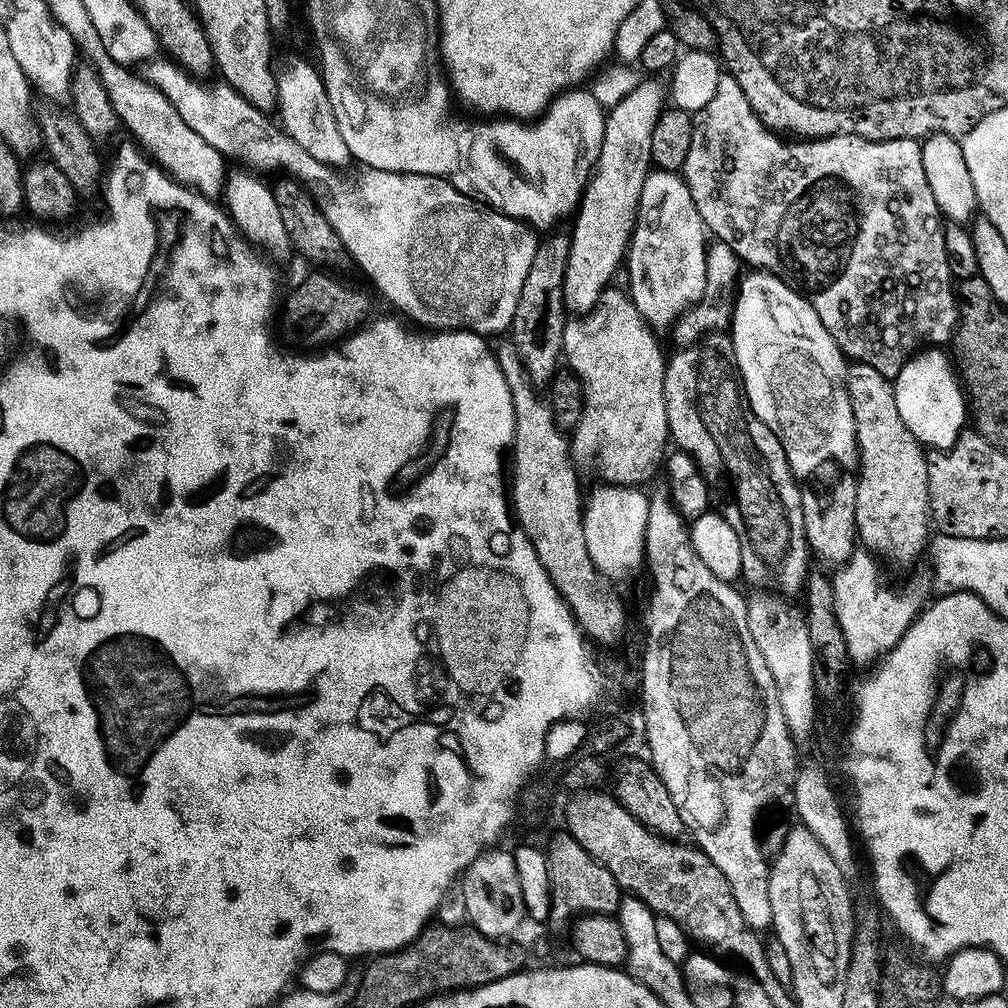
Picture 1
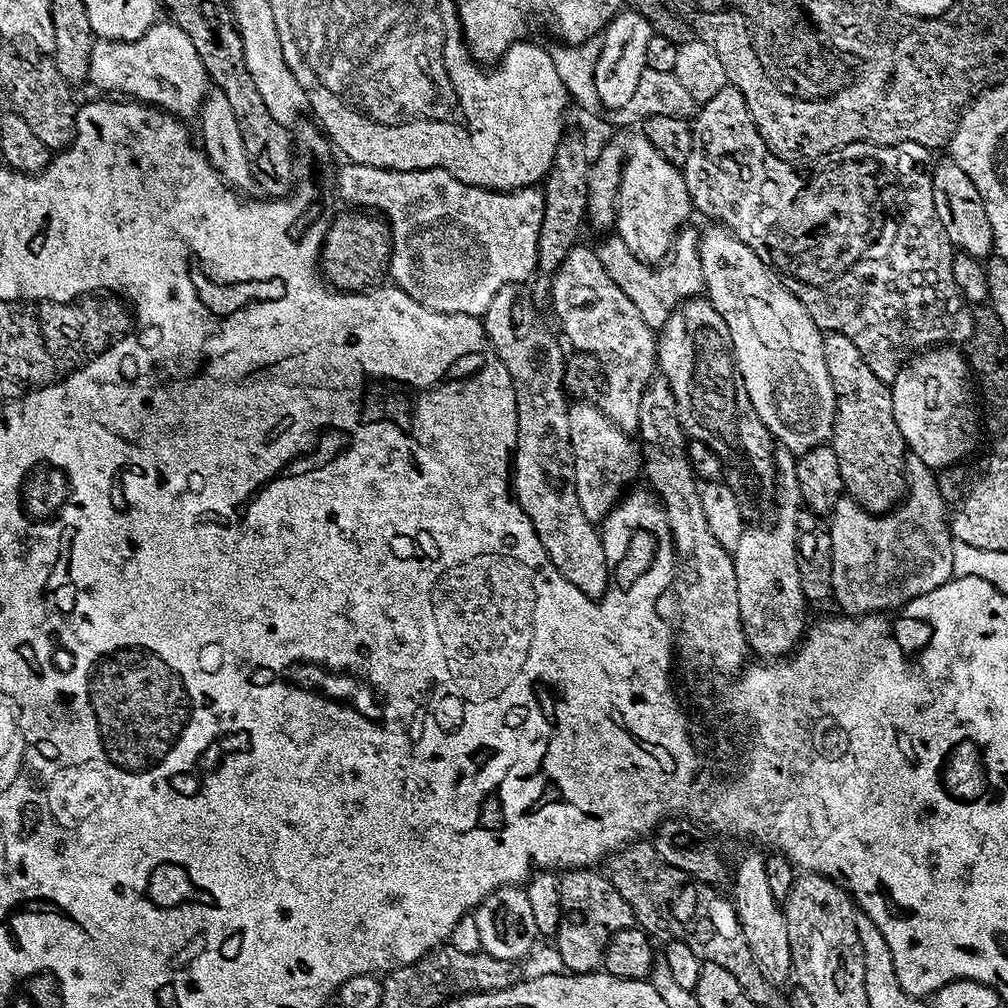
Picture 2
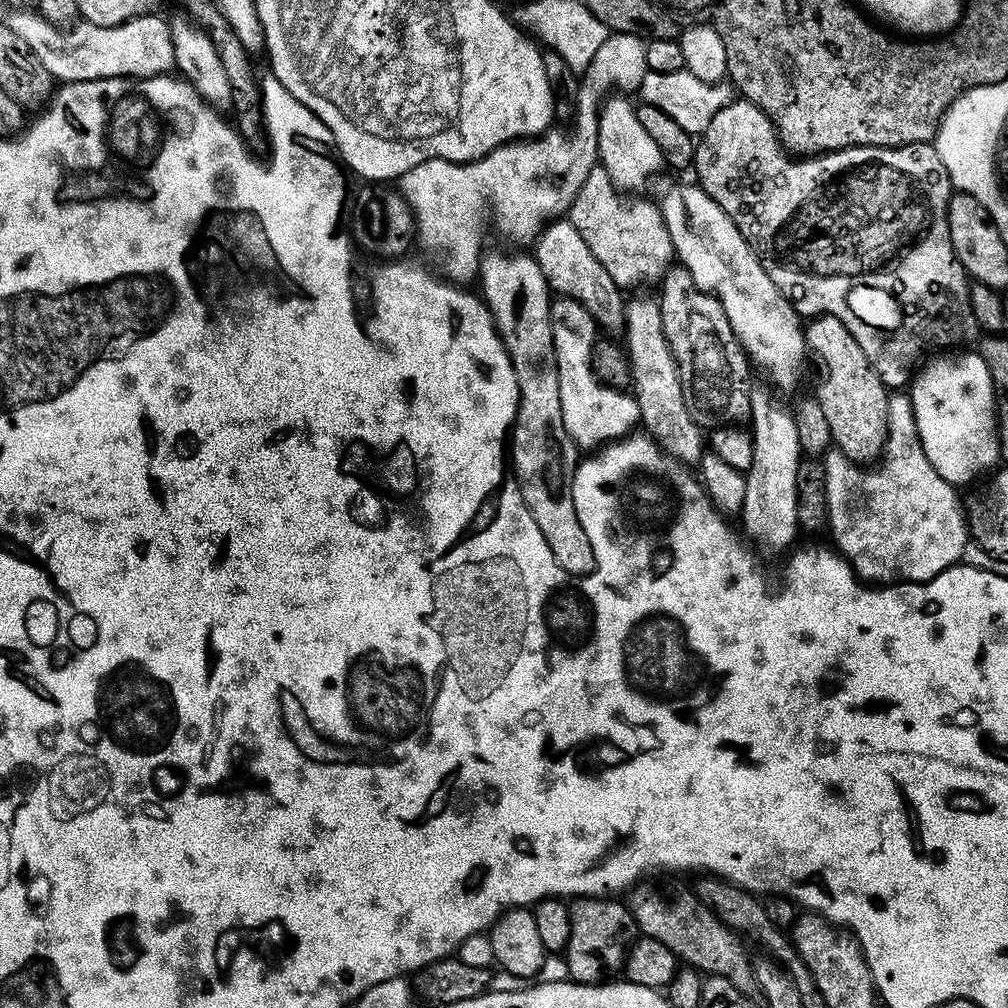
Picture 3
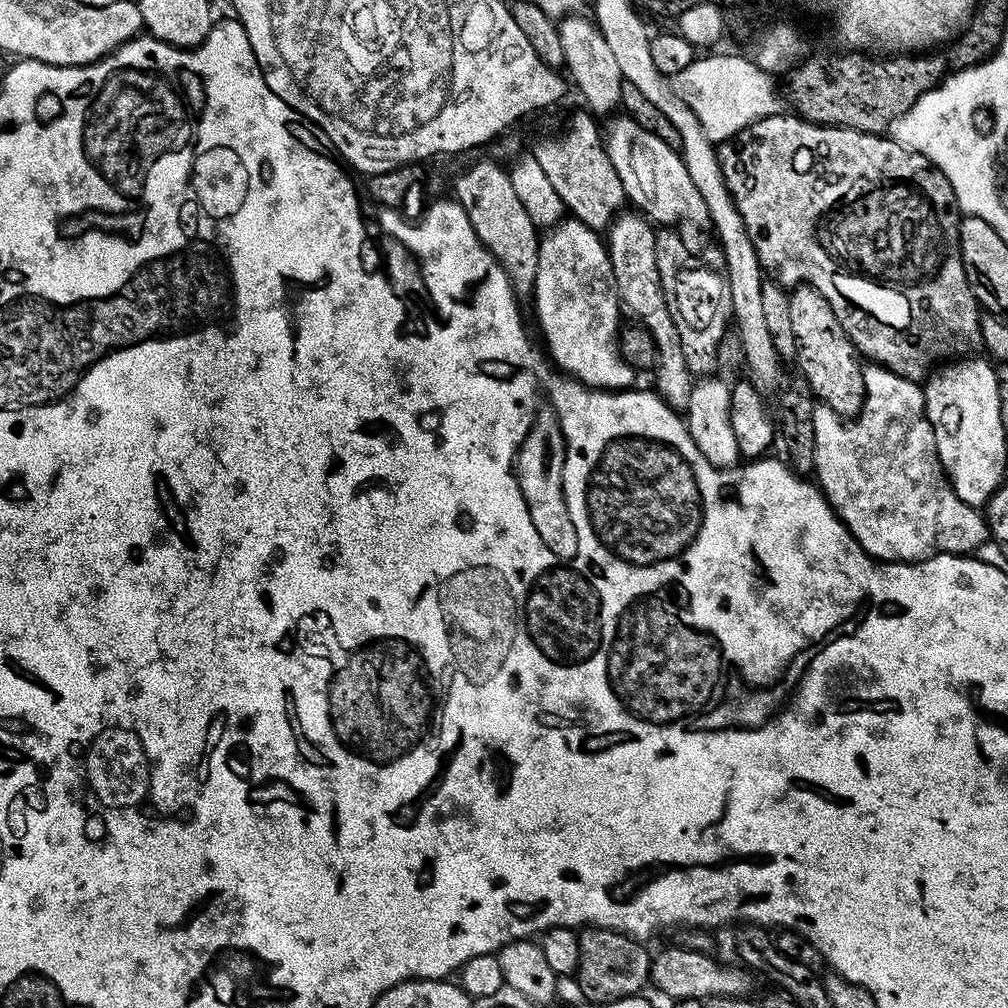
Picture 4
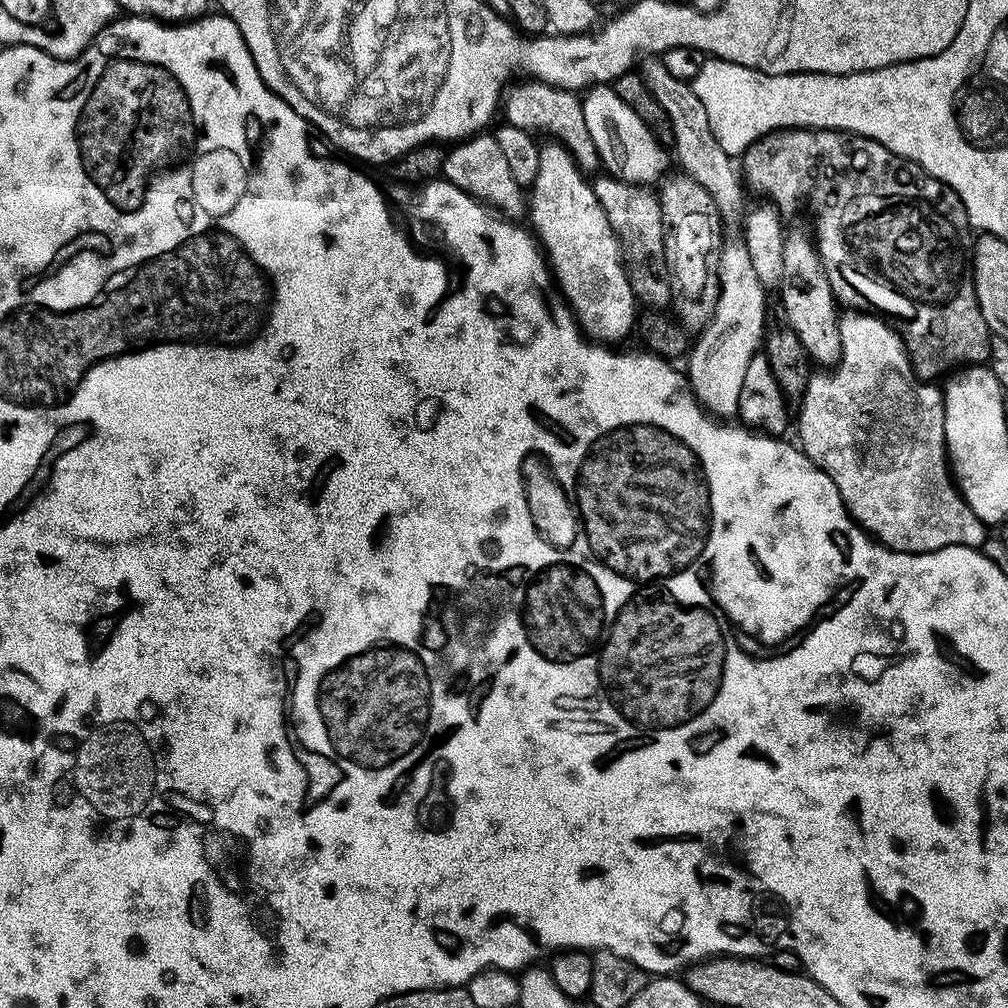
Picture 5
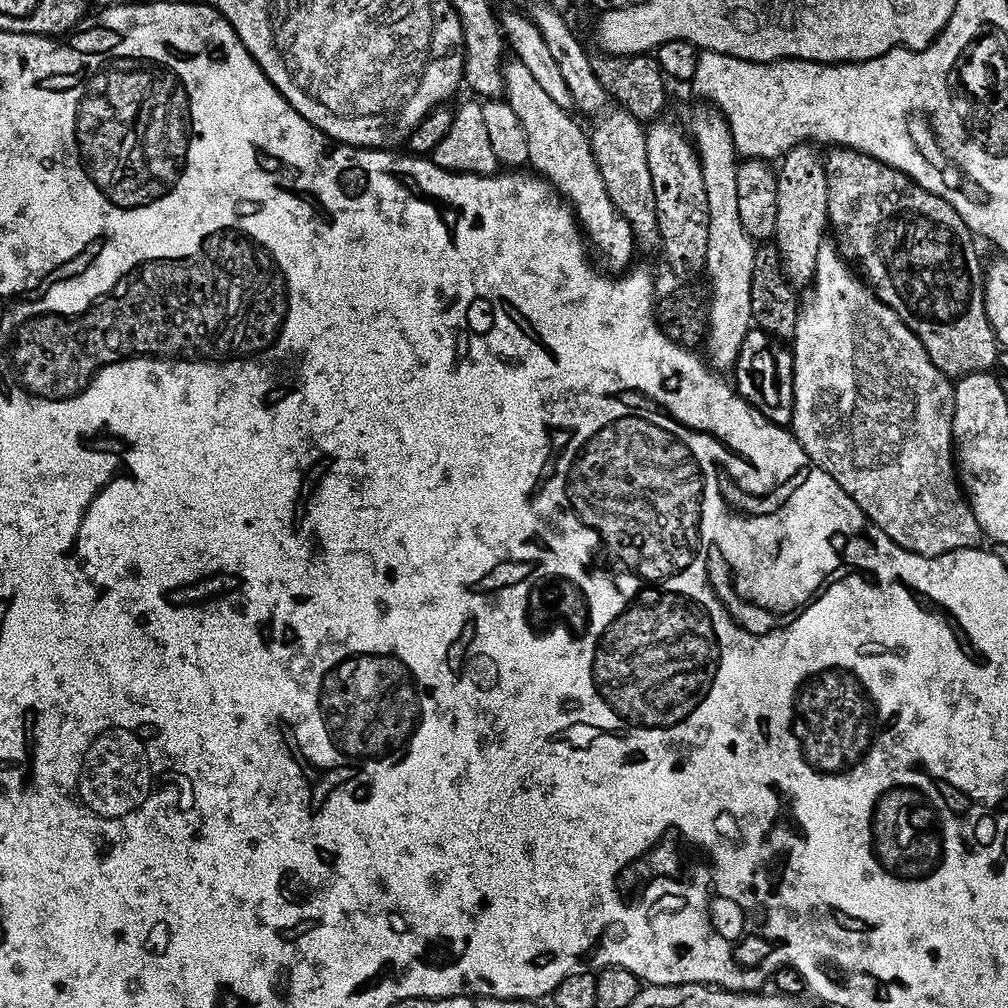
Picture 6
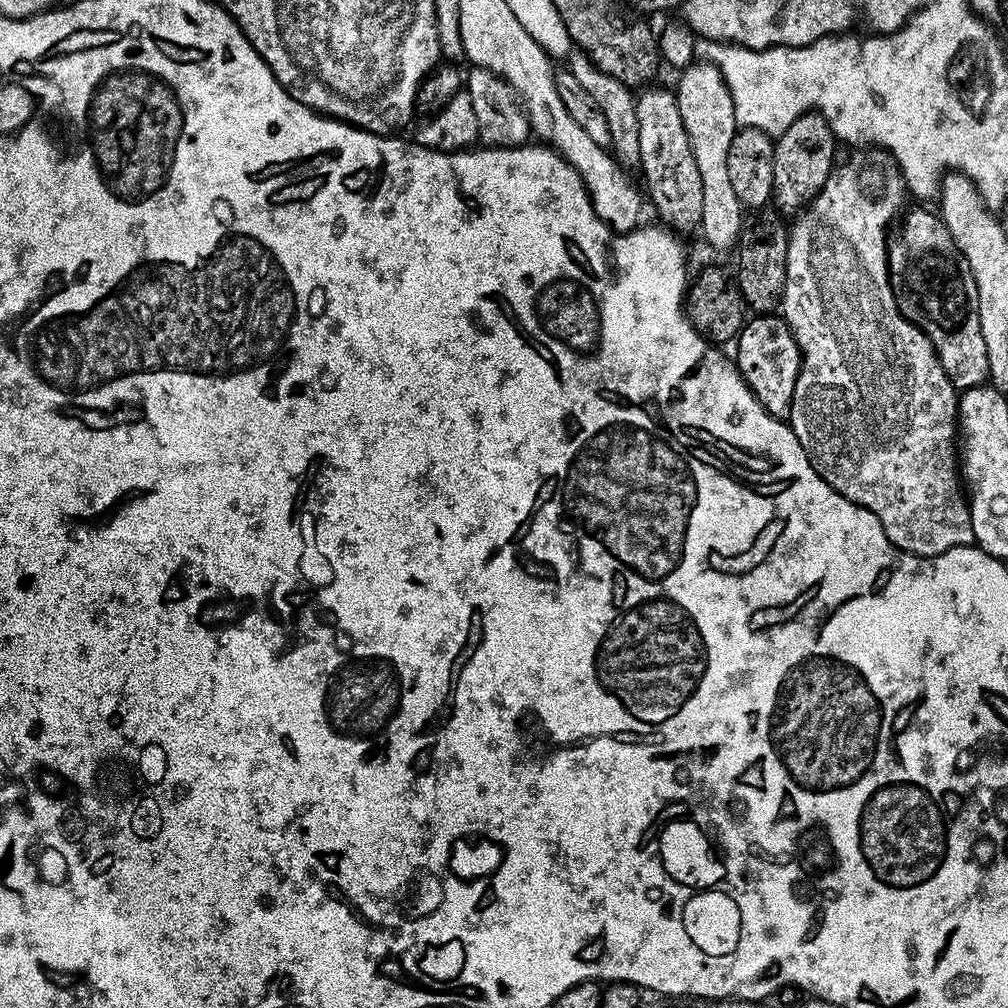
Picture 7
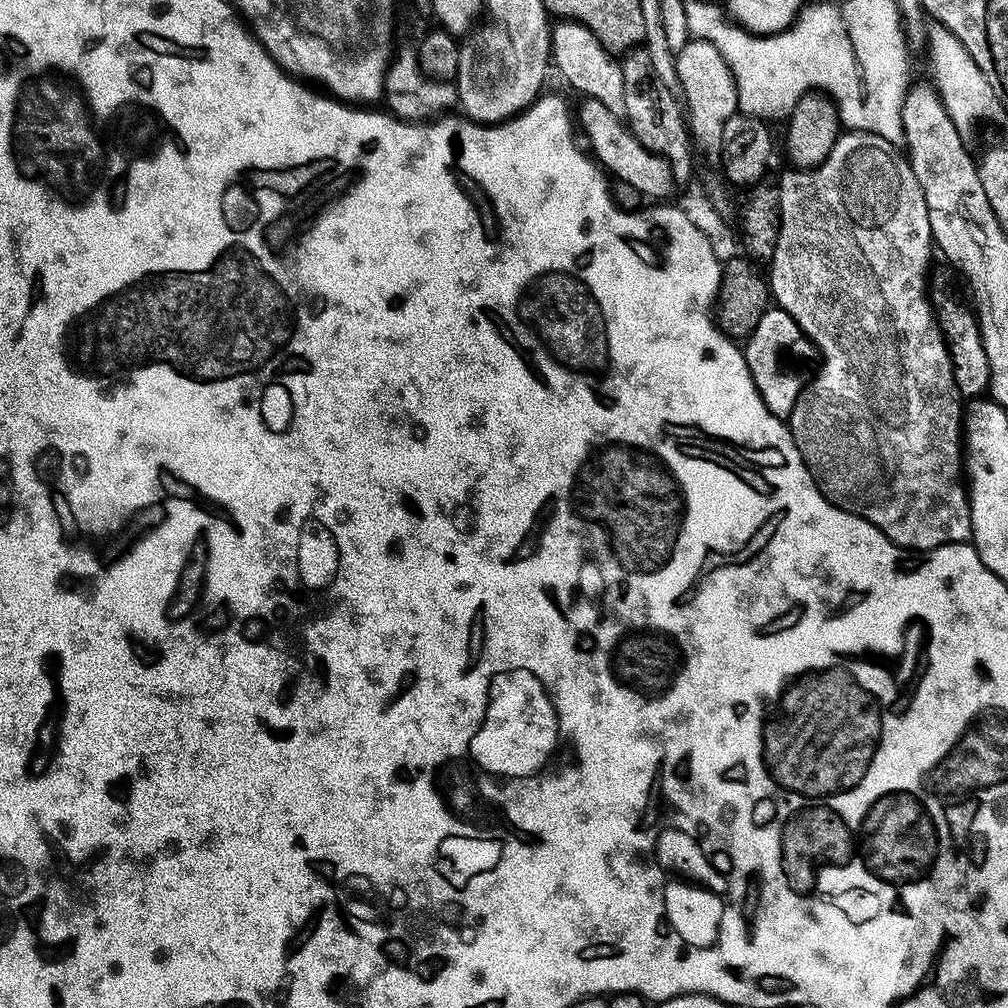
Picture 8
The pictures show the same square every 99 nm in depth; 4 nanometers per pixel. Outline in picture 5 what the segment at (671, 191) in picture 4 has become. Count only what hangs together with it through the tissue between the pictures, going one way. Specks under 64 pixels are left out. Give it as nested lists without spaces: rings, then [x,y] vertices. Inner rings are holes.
[[[593,84],[583,93],[582,103],[586,114],[586,127],[590,130],[590,139],[600,155],[600,163],[607,175],[617,180],[625,180],[627,184],[652,186],[669,171],[670,156],[651,130],[618,98],[615,87],[608,84]]]

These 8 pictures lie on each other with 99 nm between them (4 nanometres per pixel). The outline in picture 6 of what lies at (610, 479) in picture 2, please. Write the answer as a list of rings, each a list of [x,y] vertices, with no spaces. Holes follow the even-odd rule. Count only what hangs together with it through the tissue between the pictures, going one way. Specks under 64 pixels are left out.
[[[509,60],[509,64],[507,61],[502,68],[503,93],[514,114],[518,114],[522,130],[526,130],[531,171],[537,176],[543,176],[563,196],[595,255],[597,252],[609,264],[609,269],[627,269],[631,265],[628,263],[632,260],[632,252],[637,251],[636,239],[630,230],[630,222],[626,222],[614,202],[610,202],[610,194],[606,194],[606,182],[602,182],[602,174],[598,174],[598,162],[594,162],[589,133],[580,129],[579,122],[571,116],[573,113],[569,109],[558,106],[554,98],[547,96],[546,90],[534,82],[534,74],[530,74],[530,70],[526,70],[520,60]]]

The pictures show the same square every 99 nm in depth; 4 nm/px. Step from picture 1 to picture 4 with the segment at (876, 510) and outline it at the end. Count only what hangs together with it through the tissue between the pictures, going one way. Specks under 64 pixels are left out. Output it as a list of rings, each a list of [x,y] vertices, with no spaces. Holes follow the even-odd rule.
[[[801,286],[791,289],[788,301],[790,302],[790,322],[794,322],[794,338],[798,342],[798,354],[794,361],[798,366],[799,375],[807,380],[812,387],[812,395],[819,403],[830,406],[842,417],[855,418],[860,415],[860,407],[864,404],[864,369],[861,357],[858,355],[852,339],[842,330],[842,322],[834,314],[832,304],[826,302],[818,290]]]

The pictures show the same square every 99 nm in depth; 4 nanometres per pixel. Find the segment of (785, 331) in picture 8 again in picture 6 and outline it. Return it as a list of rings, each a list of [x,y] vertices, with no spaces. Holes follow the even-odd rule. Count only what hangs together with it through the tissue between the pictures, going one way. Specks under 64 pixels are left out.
[[[749,330],[742,342],[740,356],[736,359],[734,375],[738,395],[752,405],[765,421],[781,426],[791,425],[794,410],[792,353],[785,341],[775,340],[770,334],[759,330]]]

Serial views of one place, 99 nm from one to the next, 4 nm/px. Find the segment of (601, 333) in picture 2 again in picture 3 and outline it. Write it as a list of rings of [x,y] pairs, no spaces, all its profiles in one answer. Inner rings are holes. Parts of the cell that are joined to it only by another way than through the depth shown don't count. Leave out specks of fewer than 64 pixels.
[[[556,218],[545,223],[534,247],[536,247],[534,255],[538,266],[553,293],[583,304],[601,329],[623,329],[626,300],[625,297],[620,297],[623,296],[621,289],[617,288],[610,274],[602,270],[602,262],[598,262],[594,254],[590,254],[590,246],[586,246],[582,234],[574,230],[574,226],[567,218]]]

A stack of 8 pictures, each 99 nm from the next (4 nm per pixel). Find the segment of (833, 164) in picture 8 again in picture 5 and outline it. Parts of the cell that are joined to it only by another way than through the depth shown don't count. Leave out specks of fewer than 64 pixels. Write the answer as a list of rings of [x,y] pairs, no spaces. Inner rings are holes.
[[[848,310],[839,317],[840,321],[840,359],[831,370],[816,370],[808,377],[808,385],[800,404],[800,440],[799,447],[805,456],[816,463],[816,467],[825,472],[838,486],[838,494],[851,514],[852,519],[872,537],[873,540],[893,548],[896,552],[937,552],[946,546],[966,546],[977,550],[983,549],[986,543],[986,525],[970,510],[964,501],[948,463],[948,447],[946,446],[946,430],[944,429],[944,394],[935,383],[921,380],[912,368],[912,358],[900,333],[891,323],[885,322],[879,315],[865,314],[860,310]]]

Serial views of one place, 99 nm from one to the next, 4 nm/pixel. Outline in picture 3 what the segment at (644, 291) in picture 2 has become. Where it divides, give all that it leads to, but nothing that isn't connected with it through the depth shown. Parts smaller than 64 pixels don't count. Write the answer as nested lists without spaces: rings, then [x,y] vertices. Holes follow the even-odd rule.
[[[602,166],[590,170],[586,182],[582,182],[582,188],[574,198],[572,205],[568,207],[566,218],[582,234],[586,246],[590,246],[590,254],[602,262],[602,270],[610,274],[610,278],[617,288],[627,290],[636,288],[639,284],[652,284],[663,281],[664,275],[674,264],[674,253],[670,242],[670,230],[666,230],[664,215],[655,203],[648,200],[632,200],[631,195],[625,194],[621,189],[614,186],[610,174]]]

